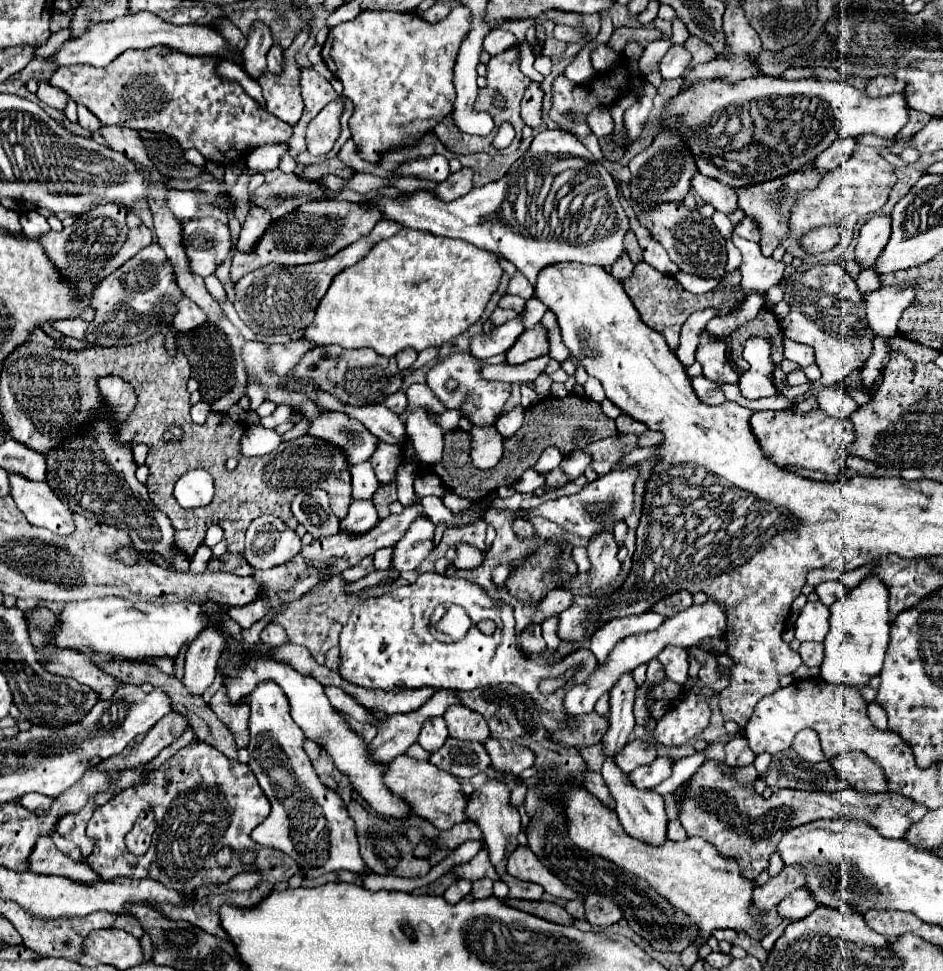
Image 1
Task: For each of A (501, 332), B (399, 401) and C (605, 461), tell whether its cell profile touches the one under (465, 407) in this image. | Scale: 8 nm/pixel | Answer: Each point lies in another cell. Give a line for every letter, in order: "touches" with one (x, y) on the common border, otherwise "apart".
A: touches (474, 356)
B: apart
C: apart

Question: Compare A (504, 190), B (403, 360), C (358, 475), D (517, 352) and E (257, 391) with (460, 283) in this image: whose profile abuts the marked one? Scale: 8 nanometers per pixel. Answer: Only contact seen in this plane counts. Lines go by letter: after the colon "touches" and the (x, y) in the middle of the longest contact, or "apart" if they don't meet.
A: touches (453, 238)
B: touches (407, 348)
C: apart
D: apart
E: touches (309, 339)

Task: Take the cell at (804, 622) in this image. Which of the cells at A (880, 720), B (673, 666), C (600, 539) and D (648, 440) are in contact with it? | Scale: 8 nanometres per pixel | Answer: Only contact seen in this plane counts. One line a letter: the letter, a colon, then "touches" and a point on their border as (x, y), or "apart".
A: apart
B: apart
C: apart
D: apart

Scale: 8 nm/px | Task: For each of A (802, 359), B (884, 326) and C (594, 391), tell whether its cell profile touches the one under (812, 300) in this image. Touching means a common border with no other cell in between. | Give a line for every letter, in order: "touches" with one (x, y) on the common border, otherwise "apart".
A: touches (805, 344)
B: touches (866, 316)
C: apart

